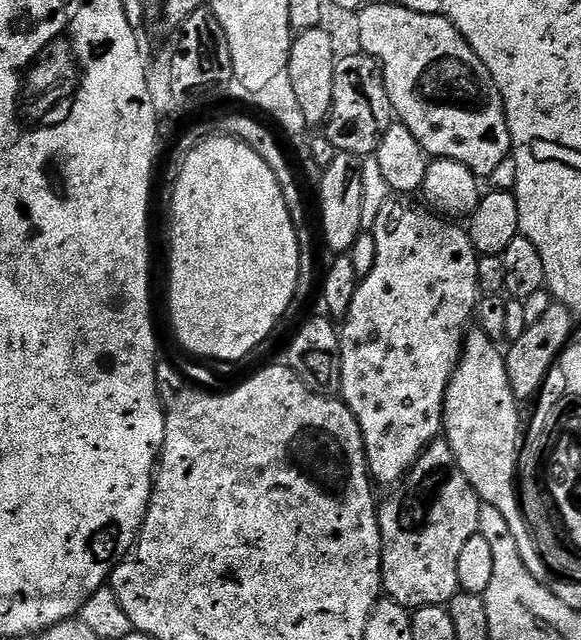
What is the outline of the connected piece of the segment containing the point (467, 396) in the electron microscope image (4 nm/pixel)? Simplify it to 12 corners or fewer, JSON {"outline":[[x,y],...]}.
{"outline":[[479,329],[448,386],[444,431],[481,504],[539,583],[520,508],[522,419],[505,352]]}

